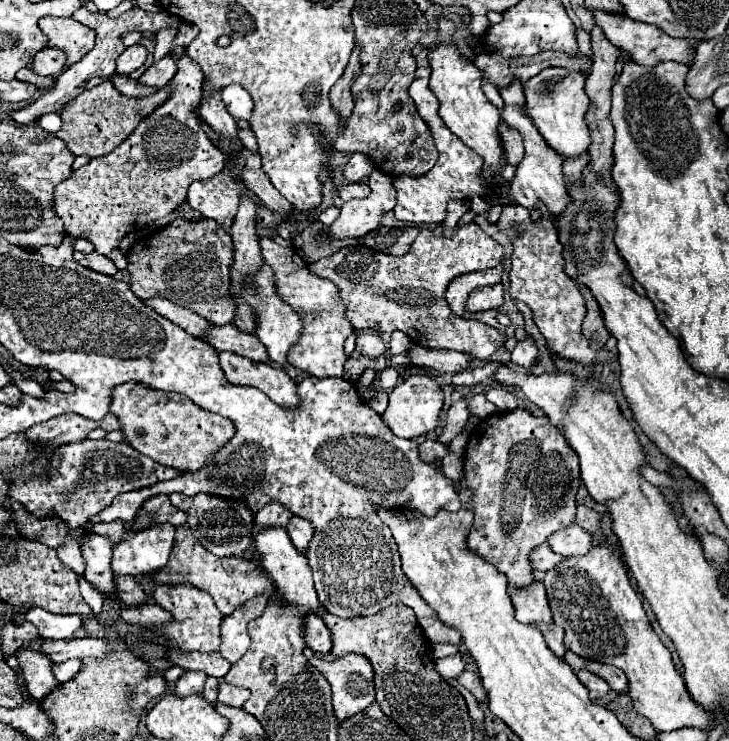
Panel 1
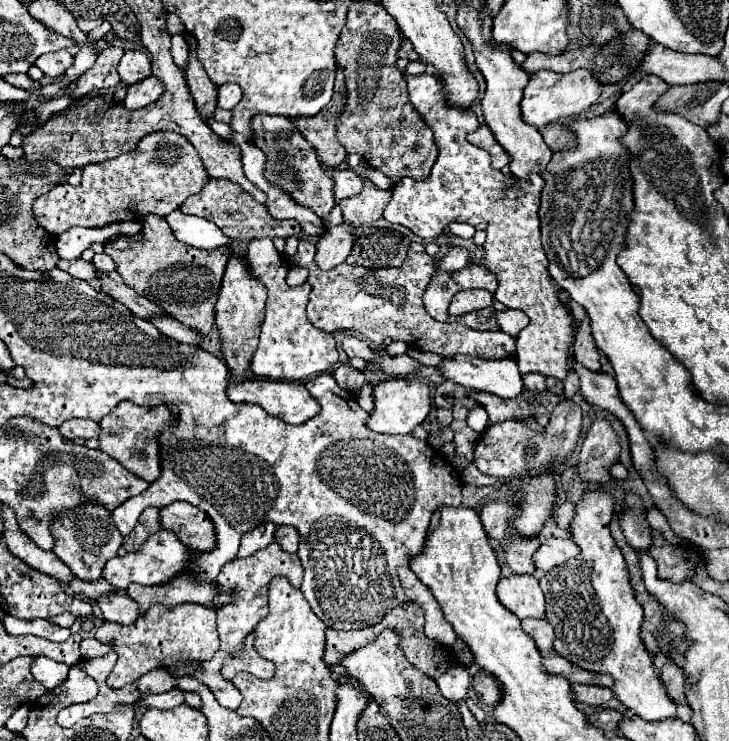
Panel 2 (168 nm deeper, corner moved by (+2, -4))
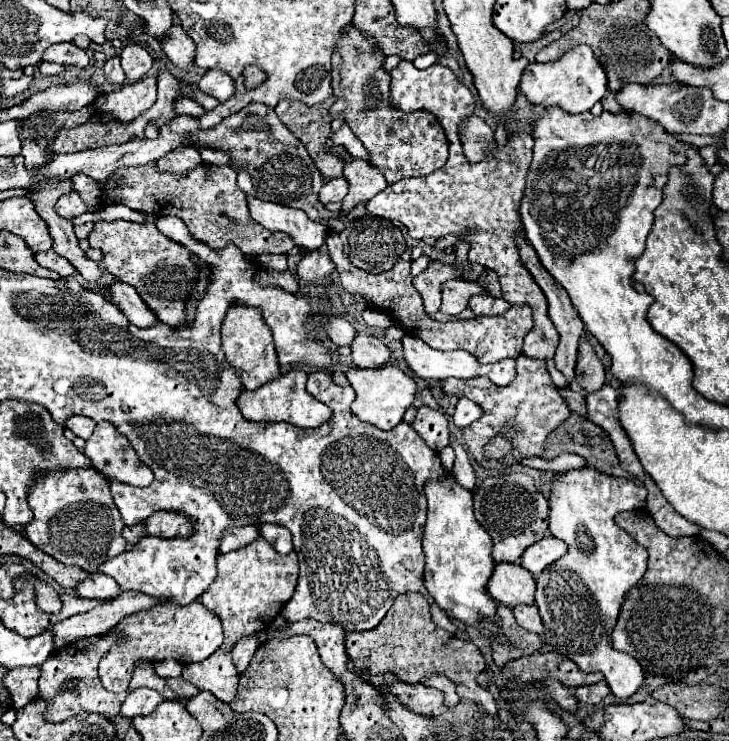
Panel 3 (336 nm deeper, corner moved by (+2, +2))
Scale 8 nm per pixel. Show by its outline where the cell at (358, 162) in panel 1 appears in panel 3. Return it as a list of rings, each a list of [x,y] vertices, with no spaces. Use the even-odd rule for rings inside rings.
[[[343,176],[327,180],[319,192],[319,200],[323,200],[323,204],[341,202],[345,196],[347,196],[347,180],[343,180]]]

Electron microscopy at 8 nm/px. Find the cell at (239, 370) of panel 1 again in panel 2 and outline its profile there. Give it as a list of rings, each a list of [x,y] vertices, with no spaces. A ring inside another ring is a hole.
[[[251,380],[251,382],[241,382],[235,386],[233,382],[227,388],[227,396],[231,402],[243,402],[243,404],[257,404],[261,406],[267,414],[281,418],[287,424],[303,424],[309,418],[317,416],[321,412],[319,402],[307,392],[303,382],[285,382],[285,380]]]

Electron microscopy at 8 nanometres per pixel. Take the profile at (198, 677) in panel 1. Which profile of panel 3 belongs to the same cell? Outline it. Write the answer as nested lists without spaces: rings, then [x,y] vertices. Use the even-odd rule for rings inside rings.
[[[137,688],[135,692],[131,692],[123,706],[121,706],[121,716],[127,716],[127,718],[133,718],[133,716],[139,716],[139,714],[151,714],[157,704],[163,702],[163,696],[159,696],[159,692],[151,690],[151,688]]]

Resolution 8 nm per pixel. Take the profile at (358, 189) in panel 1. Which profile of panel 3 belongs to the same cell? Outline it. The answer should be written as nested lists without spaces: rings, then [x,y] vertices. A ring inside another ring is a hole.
[[[351,160],[343,168],[343,176],[349,182],[349,194],[343,198],[343,208],[331,218],[331,228],[341,232],[347,224],[347,214],[351,214],[359,204],[369,202],[375,194],[387,188],[385,176],[379,168],[371,166],[365,160]]]

